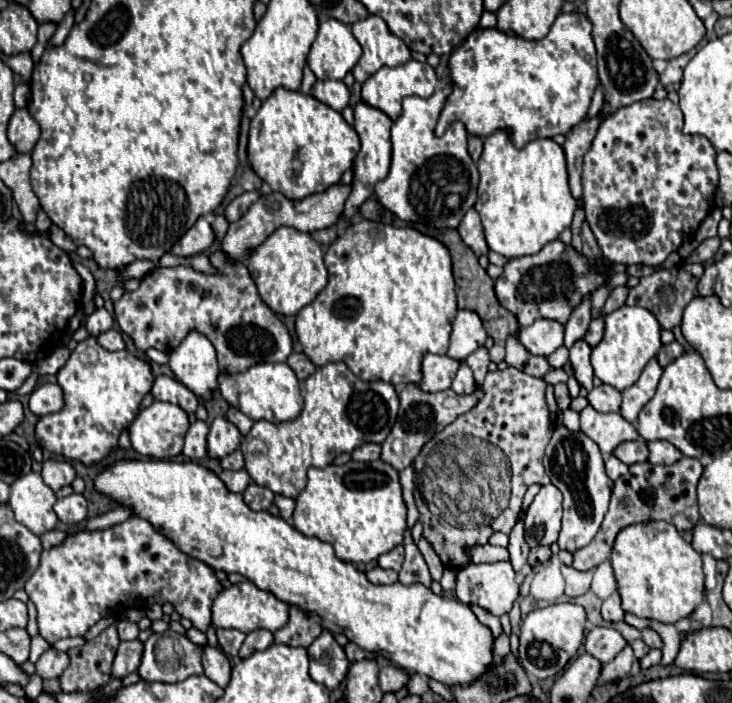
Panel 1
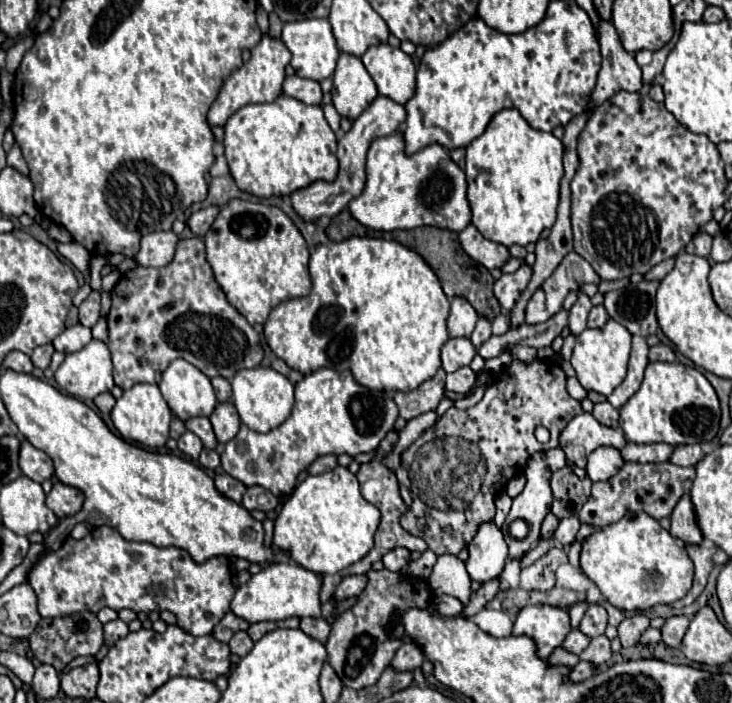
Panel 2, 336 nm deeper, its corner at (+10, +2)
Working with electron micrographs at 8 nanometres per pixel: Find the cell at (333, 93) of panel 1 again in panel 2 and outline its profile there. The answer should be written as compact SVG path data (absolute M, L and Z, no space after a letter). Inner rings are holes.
M292 75L292 77L284 79L282 93L298 99L302 103L308 103L308 105L320 105L320 101L322 101L320 83L312 81L312 79L302 79L298 75Z

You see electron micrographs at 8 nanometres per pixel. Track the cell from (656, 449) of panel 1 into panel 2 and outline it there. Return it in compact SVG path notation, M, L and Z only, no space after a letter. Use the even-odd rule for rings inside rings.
M680 445L680 447L672 453L670 461L672 461L674 465L696 465L704 455L706 455L706 453L702 451L700 445Z

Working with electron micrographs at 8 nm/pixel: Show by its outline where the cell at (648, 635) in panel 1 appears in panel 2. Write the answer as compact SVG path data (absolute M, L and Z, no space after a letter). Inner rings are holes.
M634 613L630 617L626 617L620 625L618 625L618 637L622 641L622 647L632 647L640 641L640 635L650 627L650 619L642 613Z

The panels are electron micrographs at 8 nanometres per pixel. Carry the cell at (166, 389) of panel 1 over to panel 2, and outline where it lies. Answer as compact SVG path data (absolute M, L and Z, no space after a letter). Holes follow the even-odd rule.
M194 417L186 421L186 429L190 429L192 433L196 433L206 449L216 449L218 447L218 439L212 431L212 425L208 421L208 417Z

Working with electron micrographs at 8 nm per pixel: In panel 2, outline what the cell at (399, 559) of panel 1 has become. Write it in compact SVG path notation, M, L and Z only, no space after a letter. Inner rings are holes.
M396 547L392 551L388 551L384 557L384 567L388 571L402 571L404 567L408 567L408 561L410 561L410 551L406 547Z

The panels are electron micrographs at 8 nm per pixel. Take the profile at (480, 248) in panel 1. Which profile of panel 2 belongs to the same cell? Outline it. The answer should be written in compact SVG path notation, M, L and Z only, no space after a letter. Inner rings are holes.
M468 225L462 233L460 233L460 243L464 247L464 251L478 263L482 263L486 269L500 269L508 259L510 259L510 251L508 247L502 247L500 243L494 243L486 237L482 237L482 233L474 227Z

